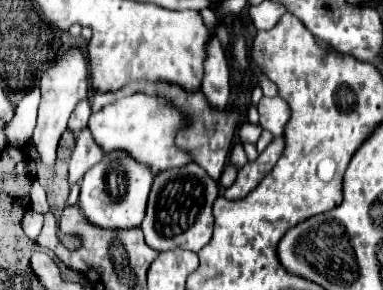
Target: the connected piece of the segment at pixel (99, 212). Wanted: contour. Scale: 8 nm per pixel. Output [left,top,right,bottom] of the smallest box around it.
[79,155,153,229]

